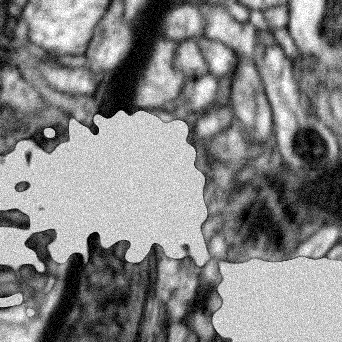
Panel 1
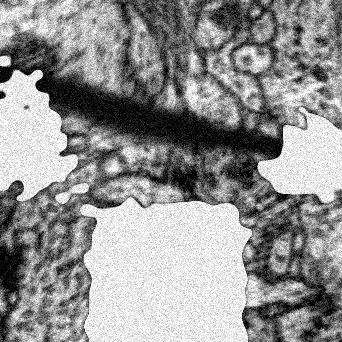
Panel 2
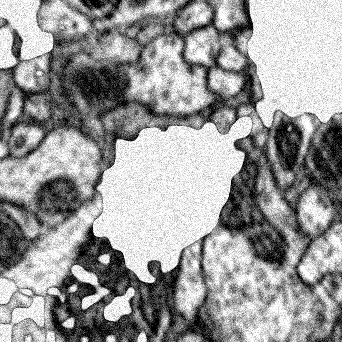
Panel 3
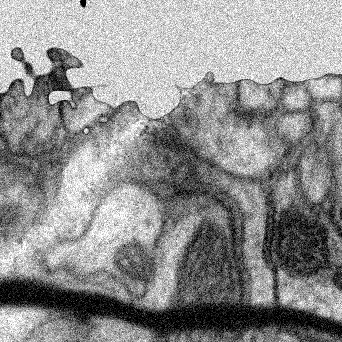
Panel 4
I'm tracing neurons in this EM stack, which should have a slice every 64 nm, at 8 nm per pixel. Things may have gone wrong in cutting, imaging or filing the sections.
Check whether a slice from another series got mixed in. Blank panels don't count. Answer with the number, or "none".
2

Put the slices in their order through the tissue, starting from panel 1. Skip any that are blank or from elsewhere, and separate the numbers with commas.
1, 3, 4

